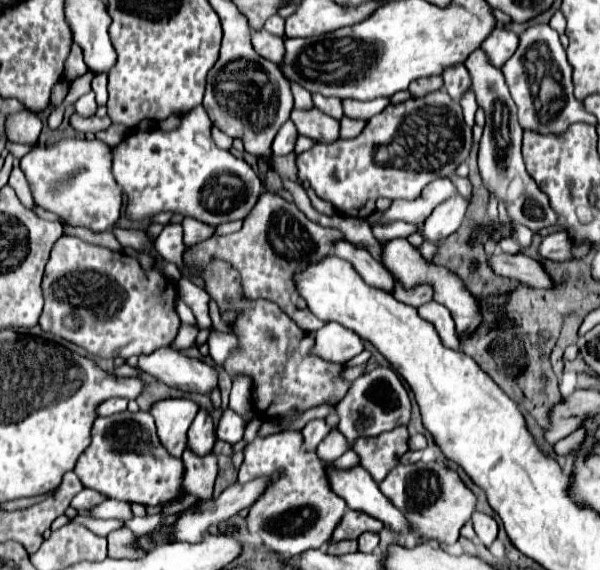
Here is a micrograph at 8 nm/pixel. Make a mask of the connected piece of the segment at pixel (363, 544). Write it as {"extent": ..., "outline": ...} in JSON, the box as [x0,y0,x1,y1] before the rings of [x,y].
{"extent":[358,532,378,554],"outline":[[[364,532],[360,538],[358,538],[358,550],[364,552],[364,554],[370,554],[378,548],[378,534],[372,534],[372,532]]]}

